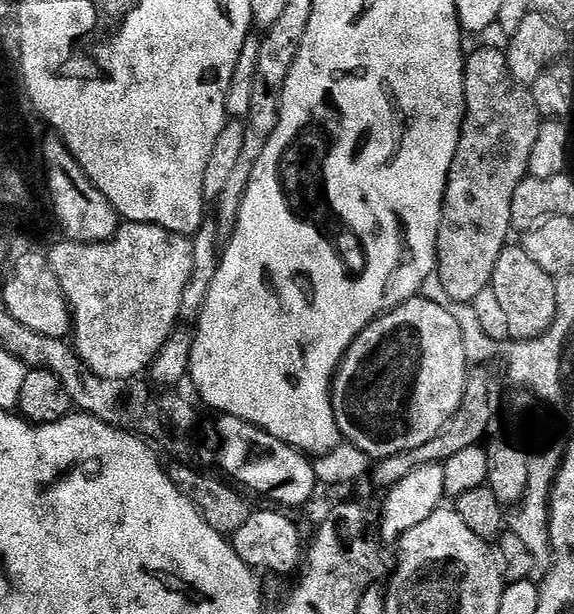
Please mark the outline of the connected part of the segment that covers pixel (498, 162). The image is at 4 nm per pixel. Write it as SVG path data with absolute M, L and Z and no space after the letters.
M478 49L466 57L464 67L464 95L466 115L462 118L462 134L452 159L450 174L446 180L446 194L442 200L442 218L438 228L438 263L436 272L450 301L471 304L480 291L491 288L496 259L511 240L512 195L516 187L528 176L528 159L532 159L532 147L544 118L537 110L531 90L521 85L508 67L505 52L499 49Z

